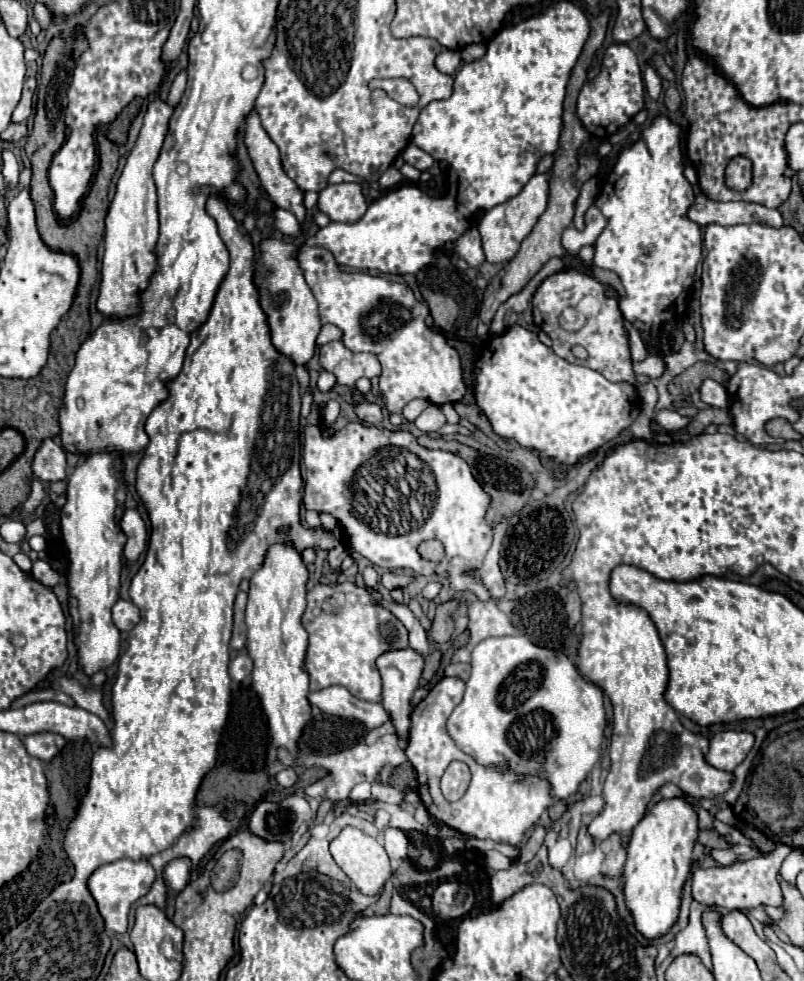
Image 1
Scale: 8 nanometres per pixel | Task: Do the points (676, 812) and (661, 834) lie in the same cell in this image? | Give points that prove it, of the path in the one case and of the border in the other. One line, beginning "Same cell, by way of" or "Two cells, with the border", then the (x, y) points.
Same cell, by way of (669, 823)

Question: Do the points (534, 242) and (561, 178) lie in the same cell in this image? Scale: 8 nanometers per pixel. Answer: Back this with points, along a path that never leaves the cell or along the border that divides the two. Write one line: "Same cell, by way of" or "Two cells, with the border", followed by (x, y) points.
Same cell, by way of (548, 213)

